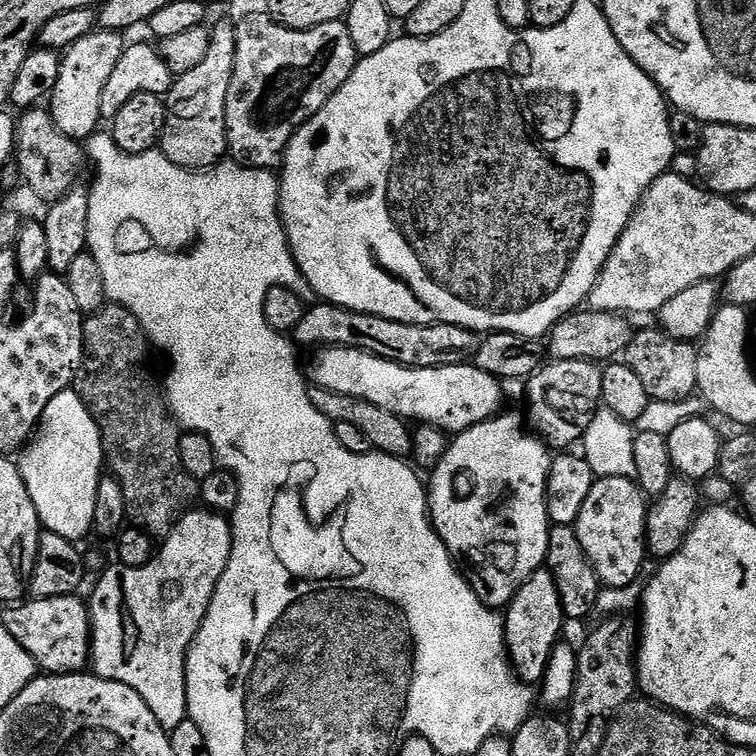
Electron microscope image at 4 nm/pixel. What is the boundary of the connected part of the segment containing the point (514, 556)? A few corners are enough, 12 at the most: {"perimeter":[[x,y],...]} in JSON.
{"perimeter":[[494,415],[451,437],[428,519],[486,607],[545,567],[553,453]]}

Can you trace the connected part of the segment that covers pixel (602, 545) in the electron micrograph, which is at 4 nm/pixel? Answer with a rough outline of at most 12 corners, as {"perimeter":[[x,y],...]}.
{"perimeter":[[599,478],[574,525],[605,588],[646,559],[649,501],[635,480]]}

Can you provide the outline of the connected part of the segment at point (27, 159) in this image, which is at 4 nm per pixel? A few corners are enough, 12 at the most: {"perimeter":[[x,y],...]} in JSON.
{"perimeter":[[27,109],[16,126],[15,167],[51,206],[77,187],[81,141]]}

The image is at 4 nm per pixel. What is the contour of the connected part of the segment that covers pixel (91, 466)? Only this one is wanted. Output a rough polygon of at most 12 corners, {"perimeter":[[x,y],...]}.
{"perimeter":[[75,390],[50,398],[19,456],[41,525],[93,531],[106,461]]}

